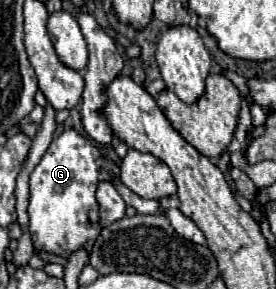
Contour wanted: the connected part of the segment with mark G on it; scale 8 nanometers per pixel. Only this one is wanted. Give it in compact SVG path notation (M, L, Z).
M76 130L58 134L30 174L28 216L34 250L60 258L70 258L76 250L90 252L96 236L102 232L96 188L104 180L114 182L118 176L118 164L102 156L100 148L92 140L80 136Z

